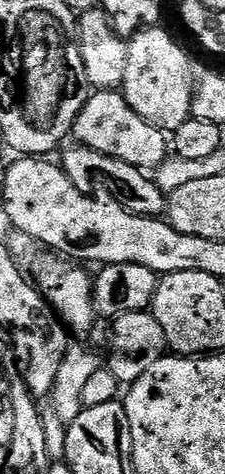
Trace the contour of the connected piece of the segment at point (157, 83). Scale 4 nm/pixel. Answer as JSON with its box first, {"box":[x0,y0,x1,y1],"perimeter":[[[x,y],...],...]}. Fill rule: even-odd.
{"box":[121,25,197,133],"perimeter":[[[159,25],[144,27],[127,43],[127,64],[121,94],[125,101],[129,101],[137,117],[149,121],[149,125],[159,131],[174,133],[191,118],[197,70],[191,64],[186,49],[161,28]]]}

